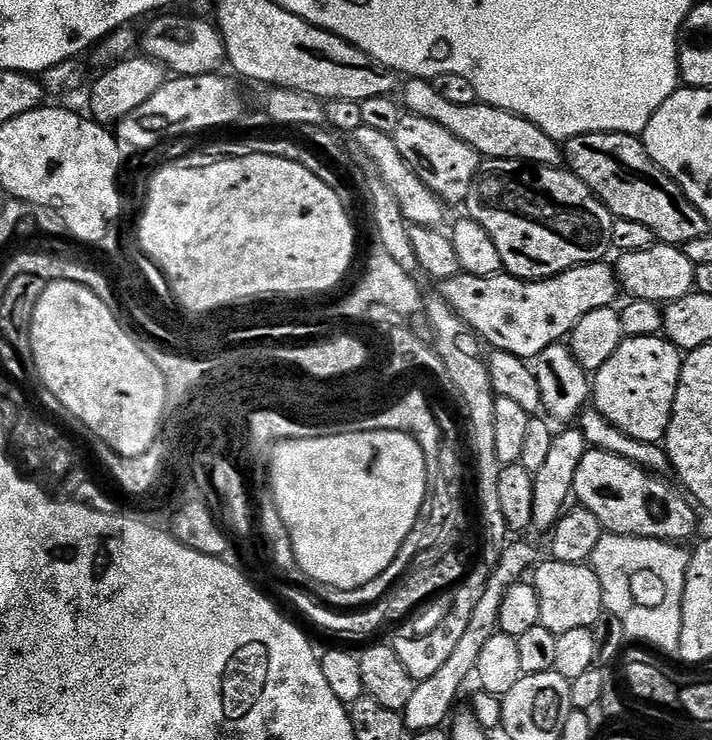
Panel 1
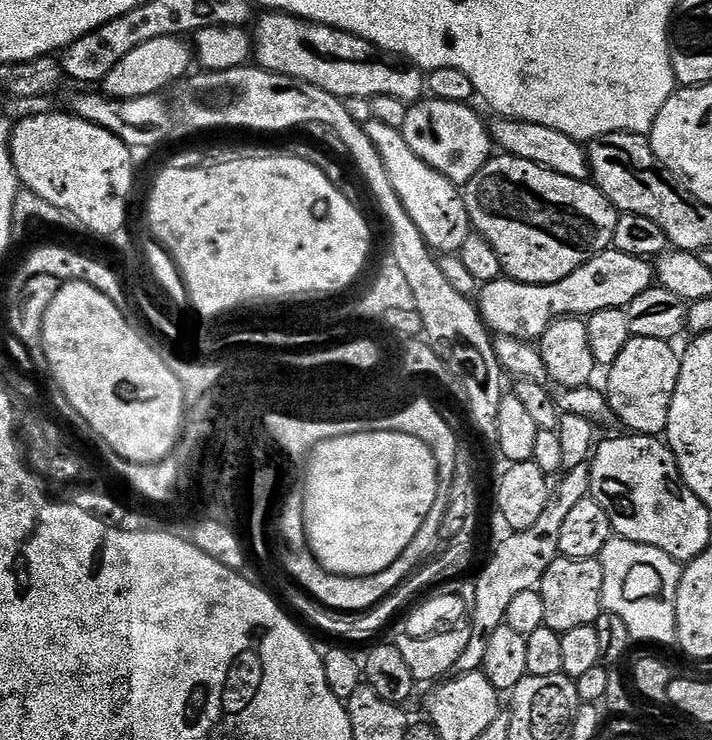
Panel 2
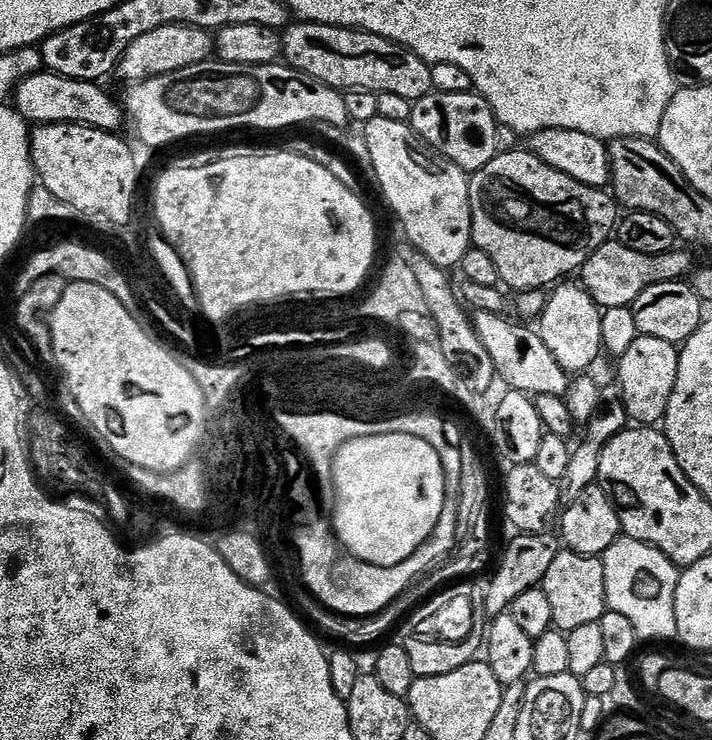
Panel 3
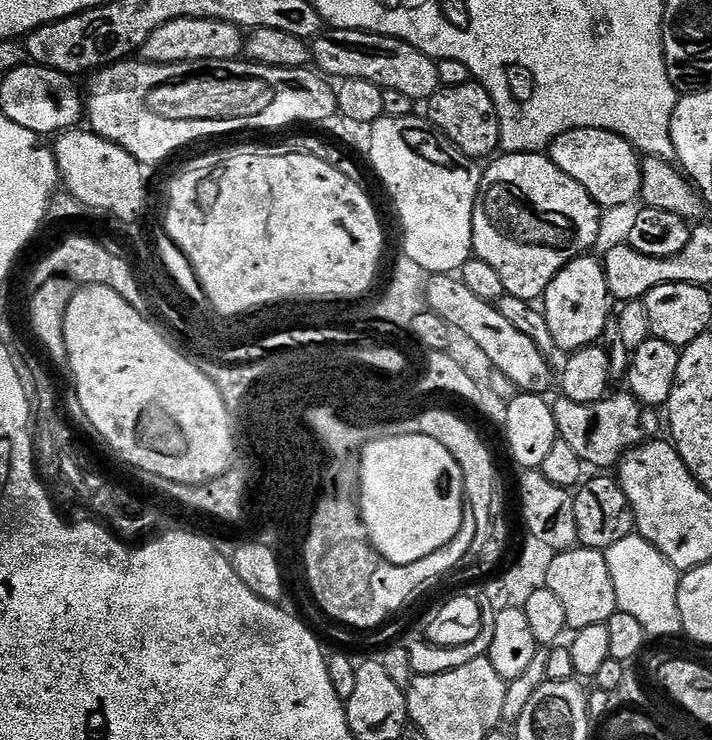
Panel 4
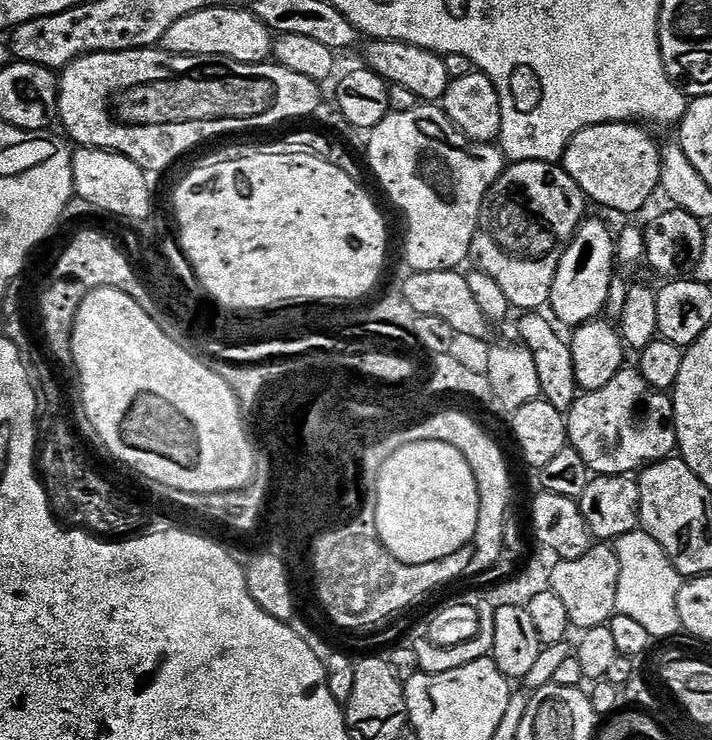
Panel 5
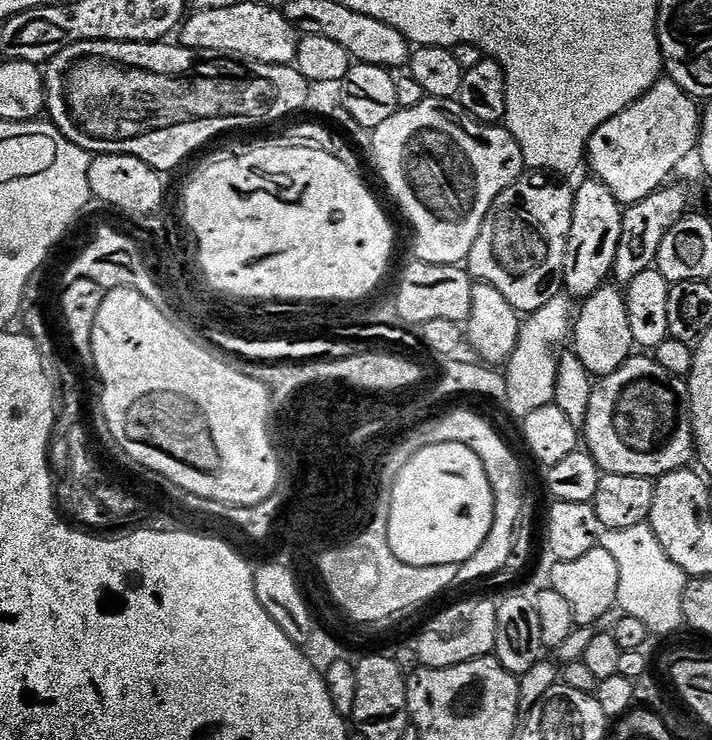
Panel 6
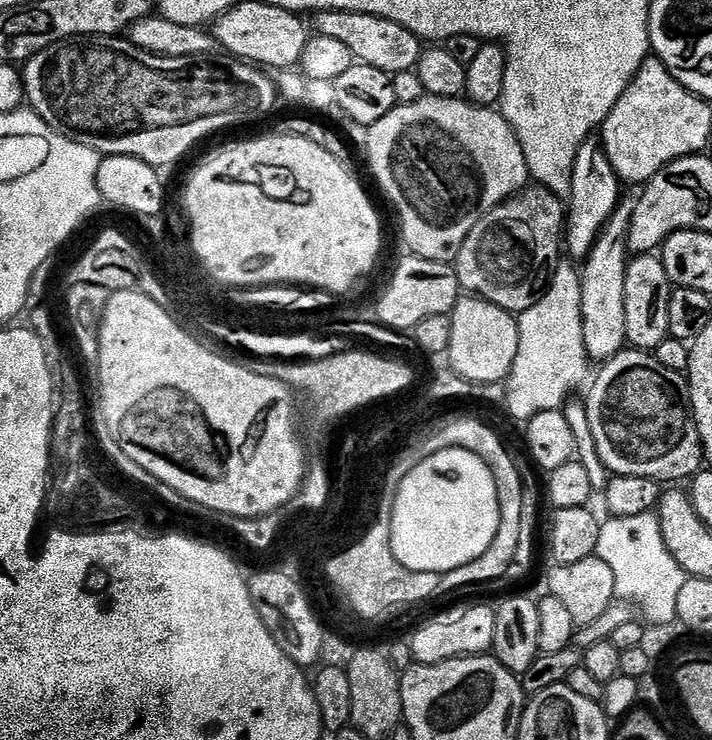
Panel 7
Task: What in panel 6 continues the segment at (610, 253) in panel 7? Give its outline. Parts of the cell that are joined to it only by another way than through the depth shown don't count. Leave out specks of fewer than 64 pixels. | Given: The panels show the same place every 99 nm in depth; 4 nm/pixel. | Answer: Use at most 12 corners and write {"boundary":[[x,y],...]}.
{"boundary":[[603,286],[570,332],[594,378],[633,355],[625,293]]}

